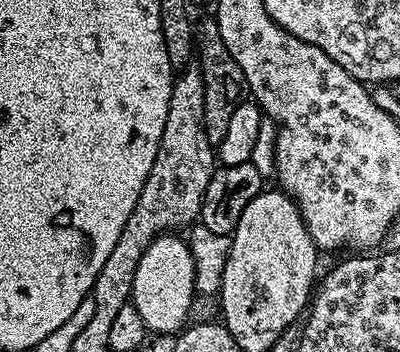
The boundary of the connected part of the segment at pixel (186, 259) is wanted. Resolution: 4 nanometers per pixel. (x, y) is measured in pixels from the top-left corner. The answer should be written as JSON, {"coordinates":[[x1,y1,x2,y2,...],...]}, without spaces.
{"coordinates":[[181,235,156,237,151,247,143,251,143,259,139,259,139,267,135,267,131,294,131,304,139,311,146,330,150,334,180,334,183,326,190,320,189,308,193,305,195,290,195,263,189,250,188,240,184,236,181,238]]}

